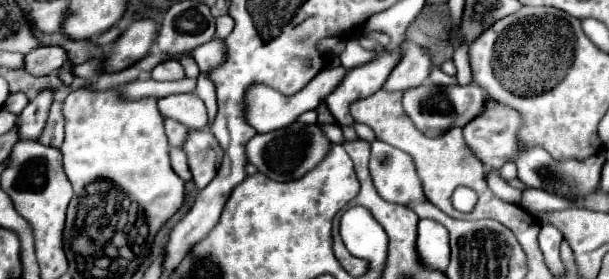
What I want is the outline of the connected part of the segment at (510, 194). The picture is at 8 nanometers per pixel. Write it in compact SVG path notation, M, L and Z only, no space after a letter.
M490 171L490 173L488 173L488 187L490 187L490 191L492 191L498 199L502 199L502 201L506 201L506 203L514 203L514 205L520 205L520 203L522 203L522 191L510 187L510 185L498 175L498 171Z

